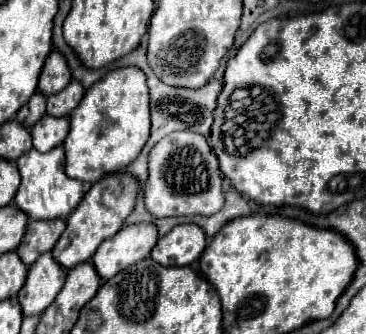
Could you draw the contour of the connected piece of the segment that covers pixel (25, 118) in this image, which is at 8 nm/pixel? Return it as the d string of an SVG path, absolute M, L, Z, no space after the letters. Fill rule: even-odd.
M36 92L36 94L30 98L30 102L24 104L24 106L18 110L16 120L30 128L30 126L36 124L44 114L46 114L46 96L44 96L42 92Z

